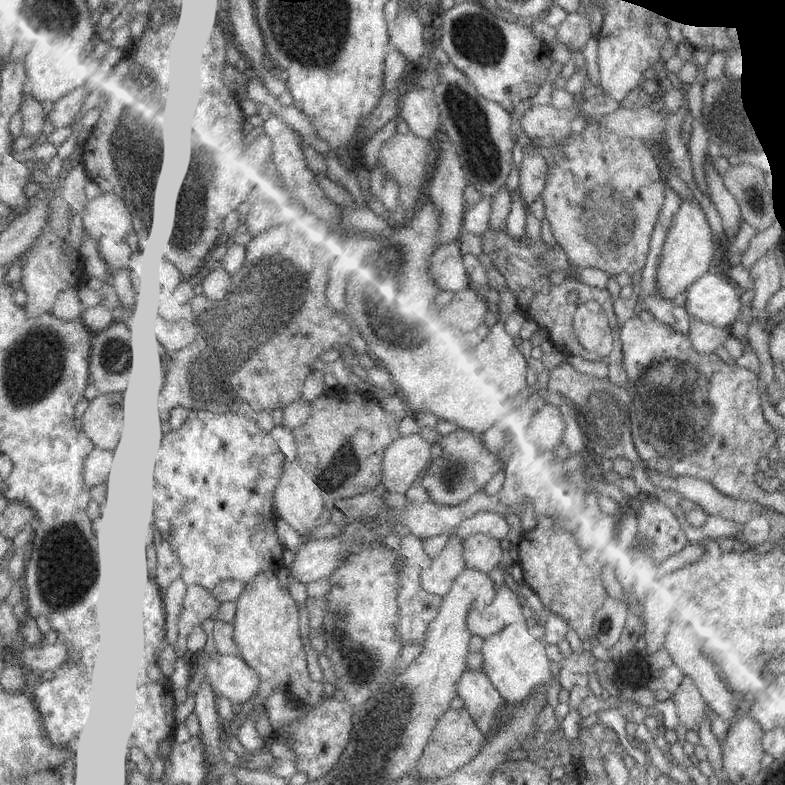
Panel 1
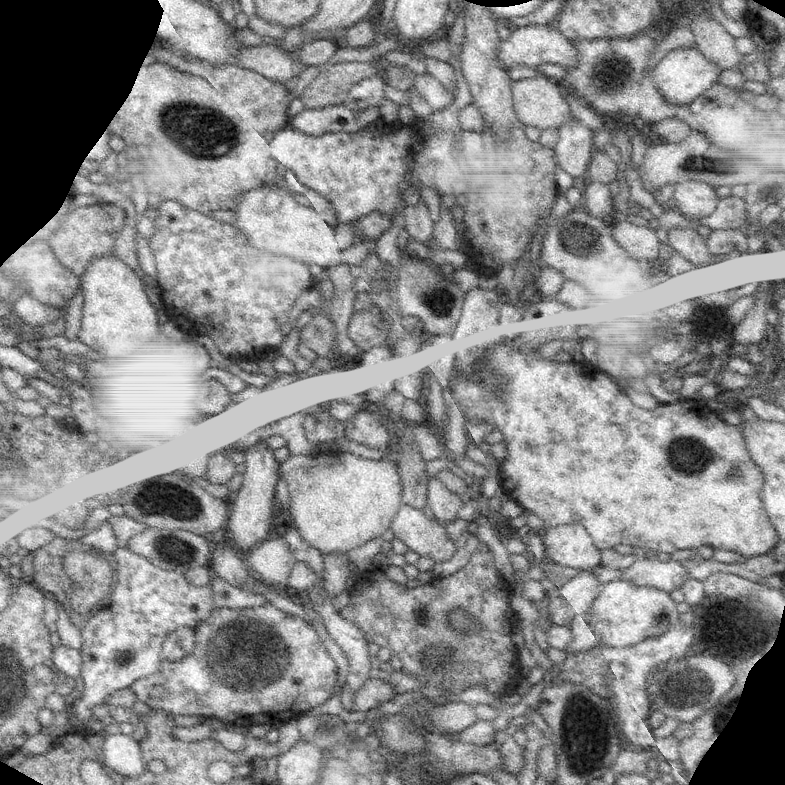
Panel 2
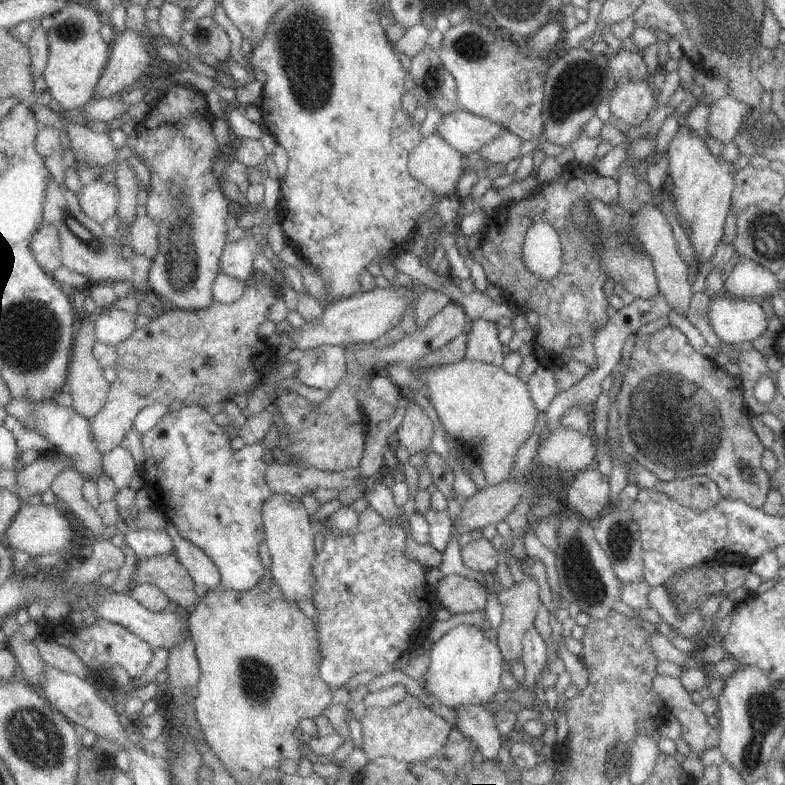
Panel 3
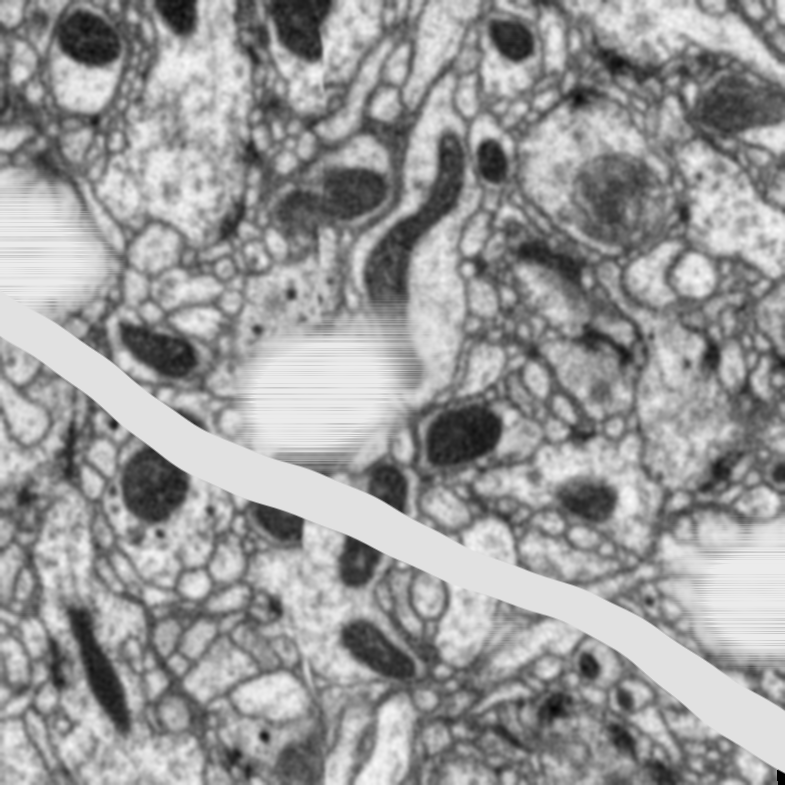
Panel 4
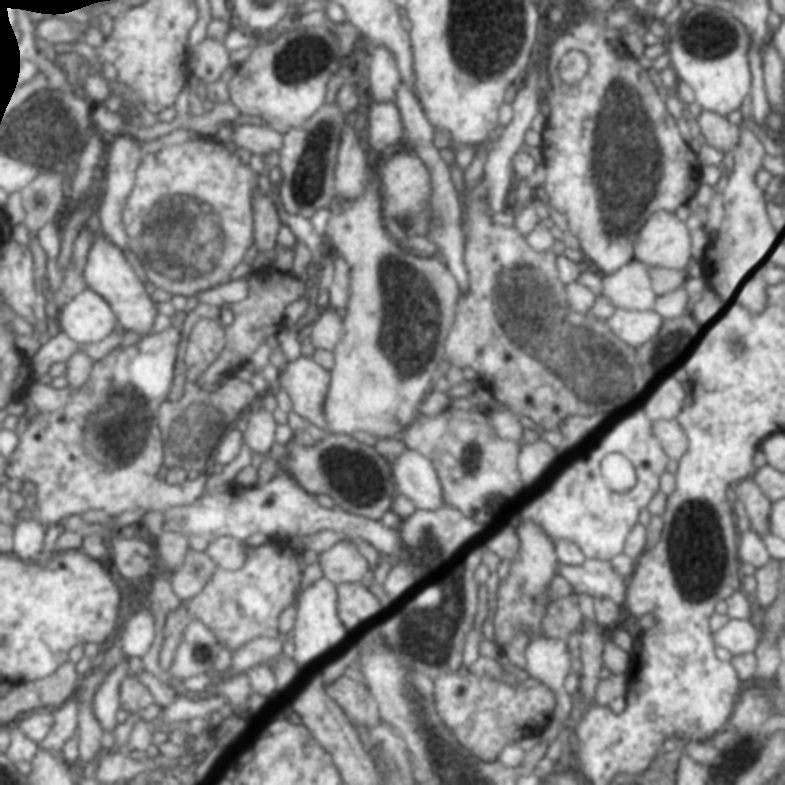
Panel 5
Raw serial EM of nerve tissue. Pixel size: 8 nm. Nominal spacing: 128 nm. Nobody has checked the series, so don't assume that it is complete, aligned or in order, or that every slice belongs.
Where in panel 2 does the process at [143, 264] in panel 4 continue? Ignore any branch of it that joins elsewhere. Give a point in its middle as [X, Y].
[696, 201]

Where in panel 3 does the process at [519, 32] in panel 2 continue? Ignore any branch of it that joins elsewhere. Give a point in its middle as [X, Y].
[70, 434]

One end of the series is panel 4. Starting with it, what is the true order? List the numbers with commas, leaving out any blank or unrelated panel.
4, 5, 1, 3, 2

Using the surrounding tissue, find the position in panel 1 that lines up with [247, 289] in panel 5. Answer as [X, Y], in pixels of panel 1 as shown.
[550, 271]

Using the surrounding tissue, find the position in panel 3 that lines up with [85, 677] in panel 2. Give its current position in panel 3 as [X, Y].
[775, 549]

